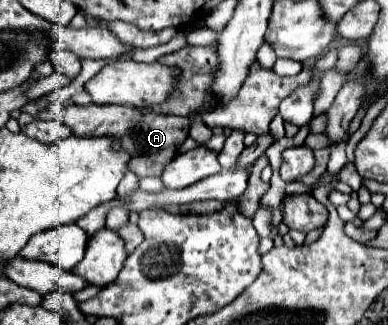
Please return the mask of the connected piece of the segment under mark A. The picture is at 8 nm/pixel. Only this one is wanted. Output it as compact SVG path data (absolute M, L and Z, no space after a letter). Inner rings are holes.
M70 105L62 107L60 119L74 131L74 135L80 137L114 137L120 139L120 147L132 155L128 163L130 171L134 171L138 177L158 177L166 163L170 163L178 147L184 143L190 131L190 119L178 117L178 115L162 115L154 111L140 111L136 107L124 107L124 105Z

